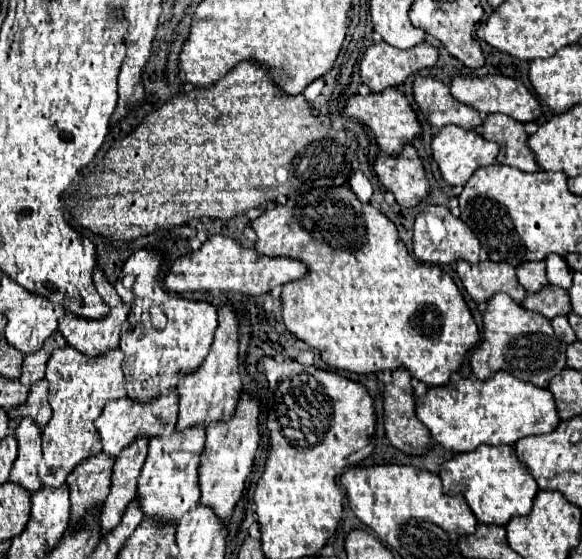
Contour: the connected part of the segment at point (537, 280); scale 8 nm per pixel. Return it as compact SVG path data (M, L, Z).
M523 262L517 266L517 280L527 292L537 292L539 288L547 286L545 264L543 262Z

